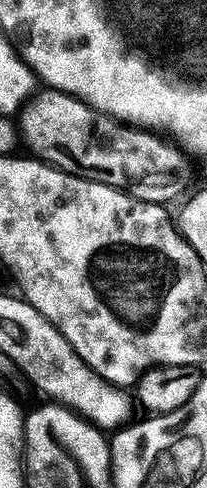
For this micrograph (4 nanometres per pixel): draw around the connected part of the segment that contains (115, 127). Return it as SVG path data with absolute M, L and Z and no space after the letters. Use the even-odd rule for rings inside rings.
M45 87L40 91L34 92L19 109L19 137L23 145L25 141L26 147L30 149L26 150L36 160L54 165L65 173L86 177L88 181L114 185L141 201L169 203L172 197L177 197L184 191L185 180L189 177L186 158L174 144L154 132L126 125L113 117L98 116L89 105L85 105L77 97L61 93L57 89Z

